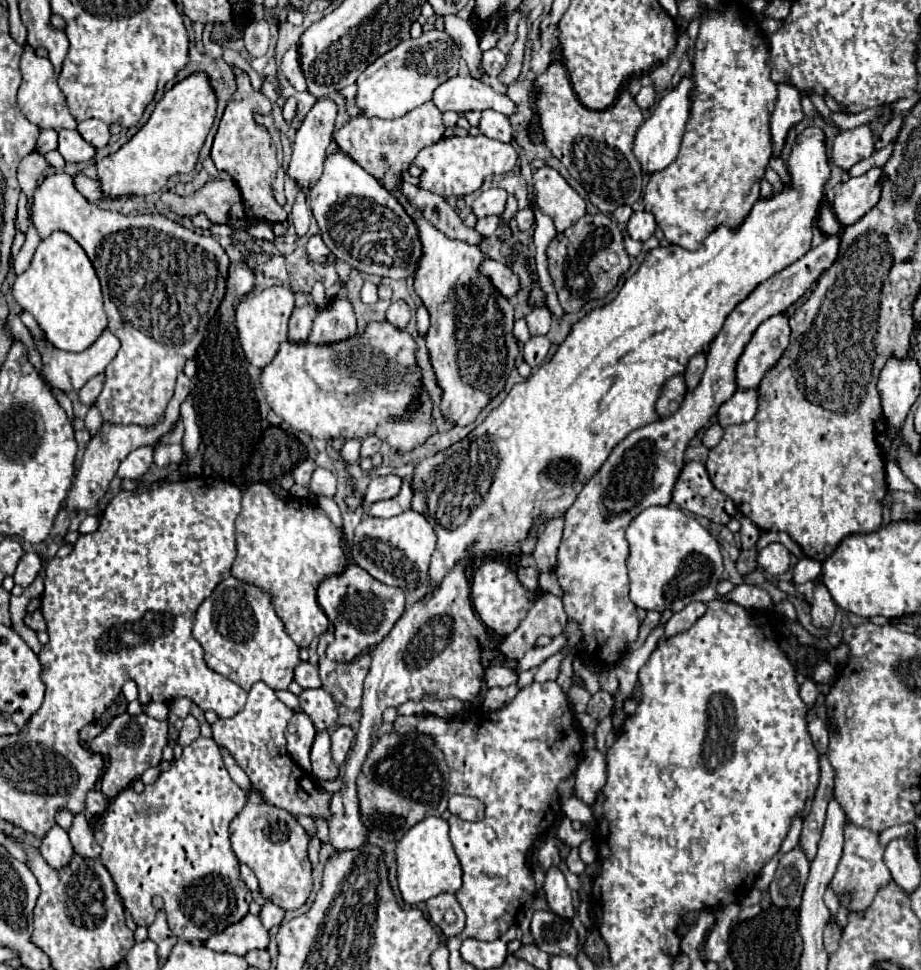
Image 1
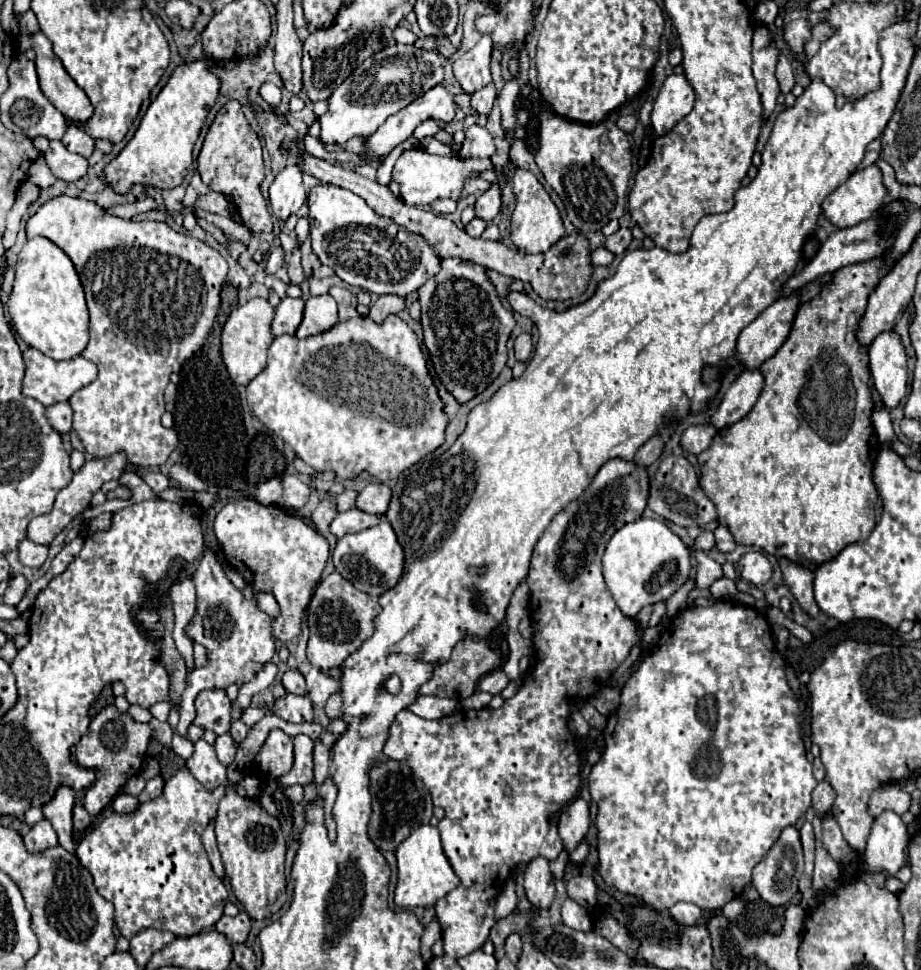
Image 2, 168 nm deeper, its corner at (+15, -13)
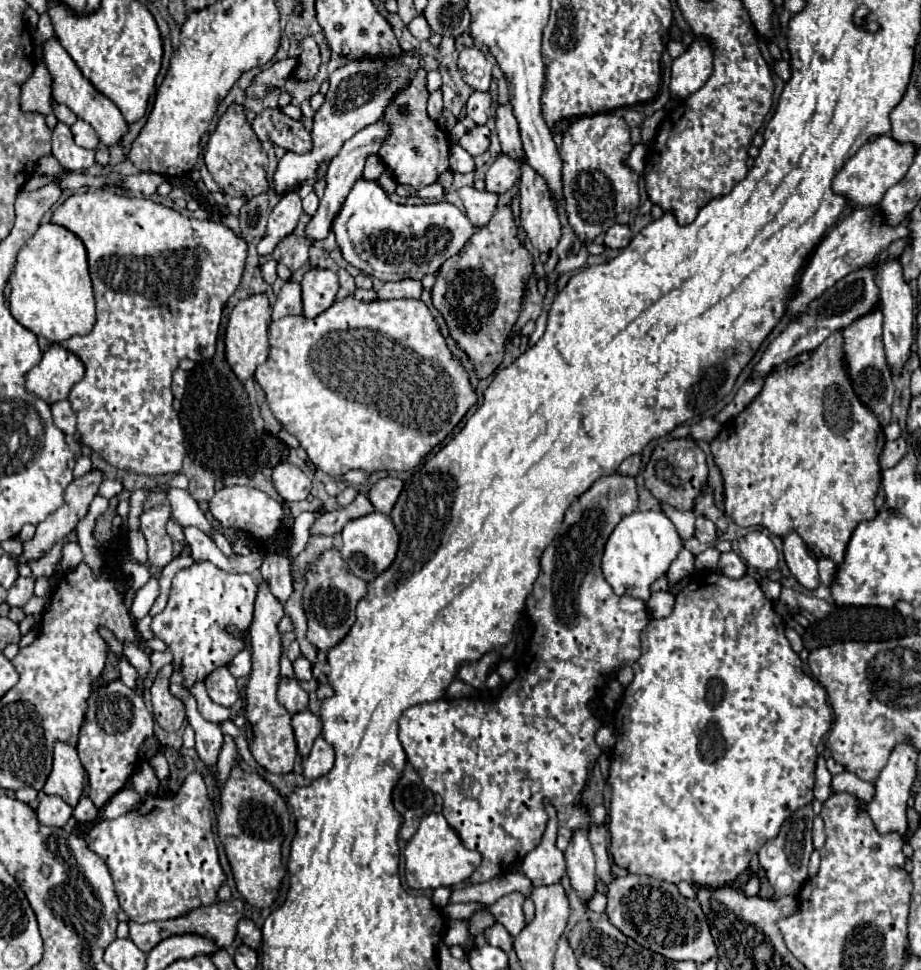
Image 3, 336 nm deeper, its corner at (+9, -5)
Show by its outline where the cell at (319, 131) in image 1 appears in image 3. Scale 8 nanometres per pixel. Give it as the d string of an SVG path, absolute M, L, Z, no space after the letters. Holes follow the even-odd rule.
M298 192L284 194L284 198L280 198L276 208L268 216L268 228L264 238L258 242L258 254L260 256L272 254L274 248L282 242L282 238L294 232L300 214L302 214L302 200Z

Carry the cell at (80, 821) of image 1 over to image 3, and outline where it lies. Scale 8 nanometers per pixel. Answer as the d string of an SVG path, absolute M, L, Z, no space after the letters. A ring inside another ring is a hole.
M54 742L54 764L46 780L44 792L62 796L70 806L78 804L84 788L84 768L80 764L78 752L66 742Z

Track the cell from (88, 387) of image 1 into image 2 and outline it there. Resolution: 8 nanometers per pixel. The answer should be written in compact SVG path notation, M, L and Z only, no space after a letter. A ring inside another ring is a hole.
M58 402L46 408L48 422L62 434L72 430L72 406L70 402Z

